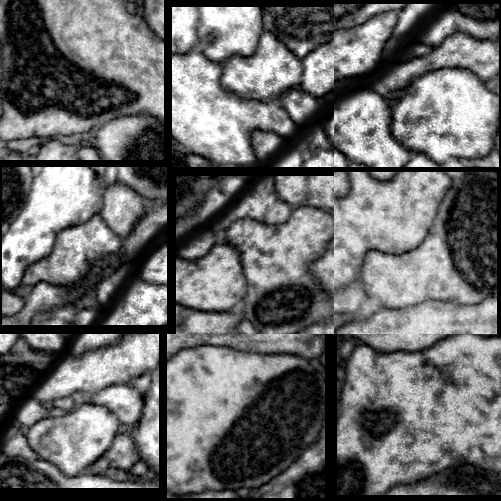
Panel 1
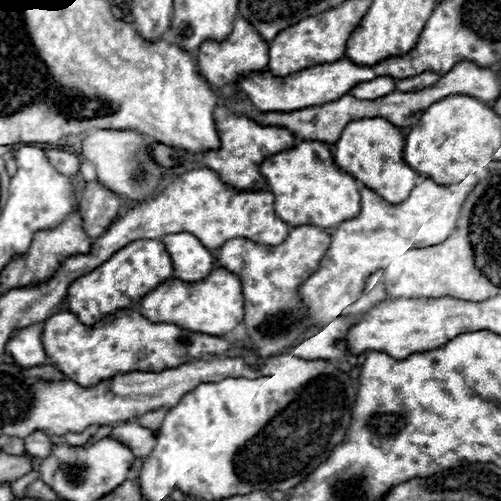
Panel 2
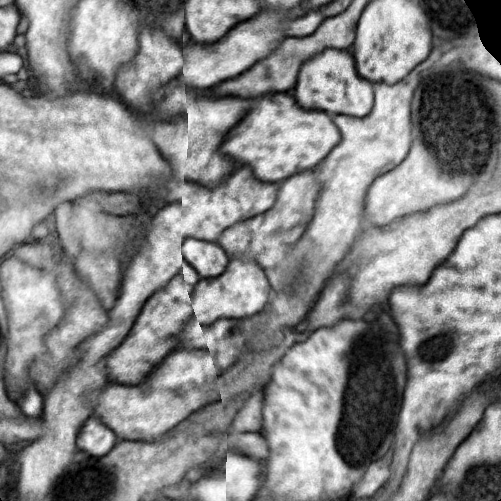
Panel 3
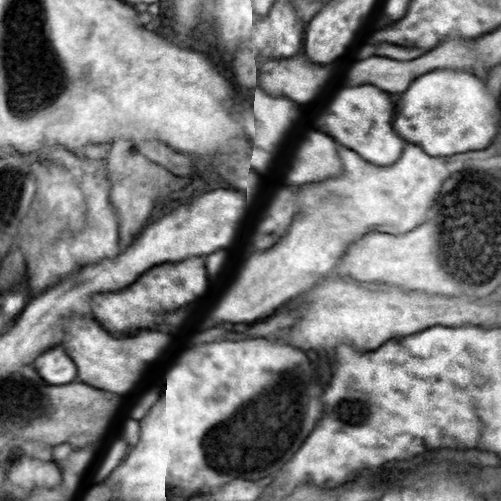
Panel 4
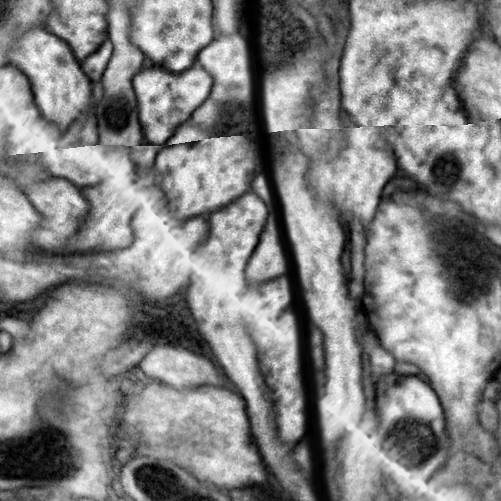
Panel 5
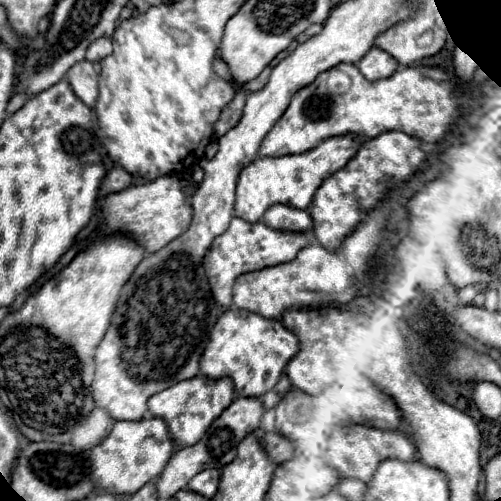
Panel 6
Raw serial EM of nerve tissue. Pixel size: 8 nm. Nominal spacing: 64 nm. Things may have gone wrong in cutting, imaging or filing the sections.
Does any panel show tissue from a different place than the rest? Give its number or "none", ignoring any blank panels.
none

